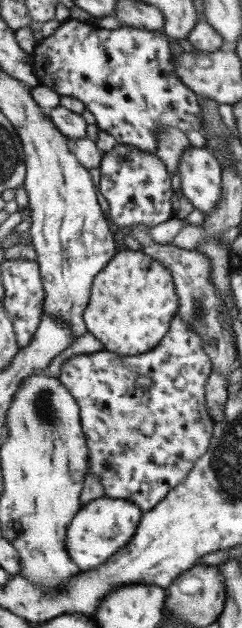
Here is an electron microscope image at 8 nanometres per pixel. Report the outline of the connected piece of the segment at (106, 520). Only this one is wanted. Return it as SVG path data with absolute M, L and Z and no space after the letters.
M102 497L86 503L67 528L67 551L82 571L94 571L106 564L135 538L143 509L131 500Z

